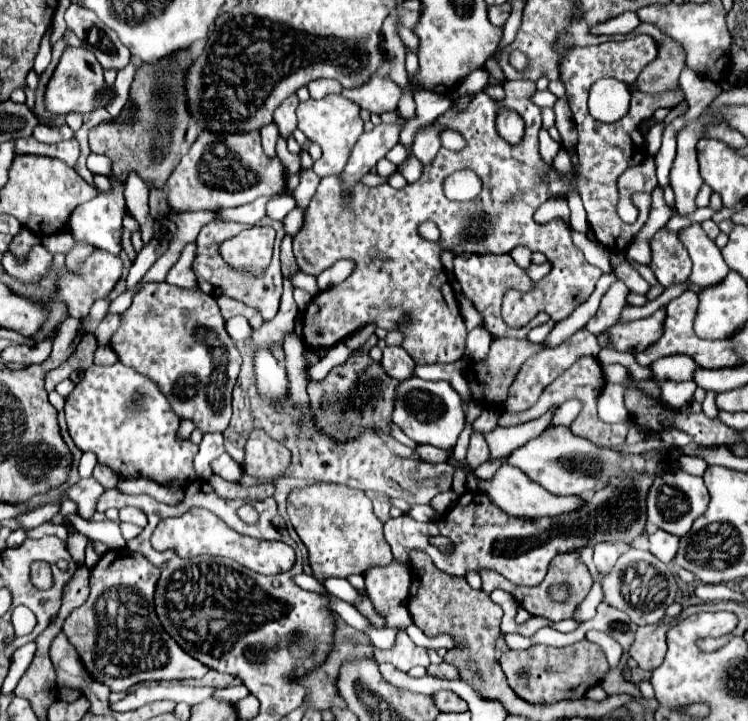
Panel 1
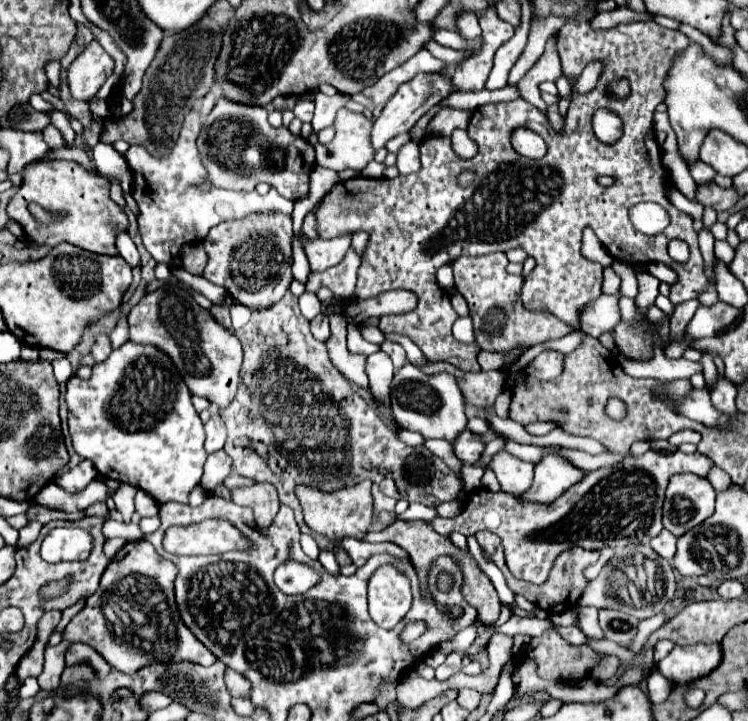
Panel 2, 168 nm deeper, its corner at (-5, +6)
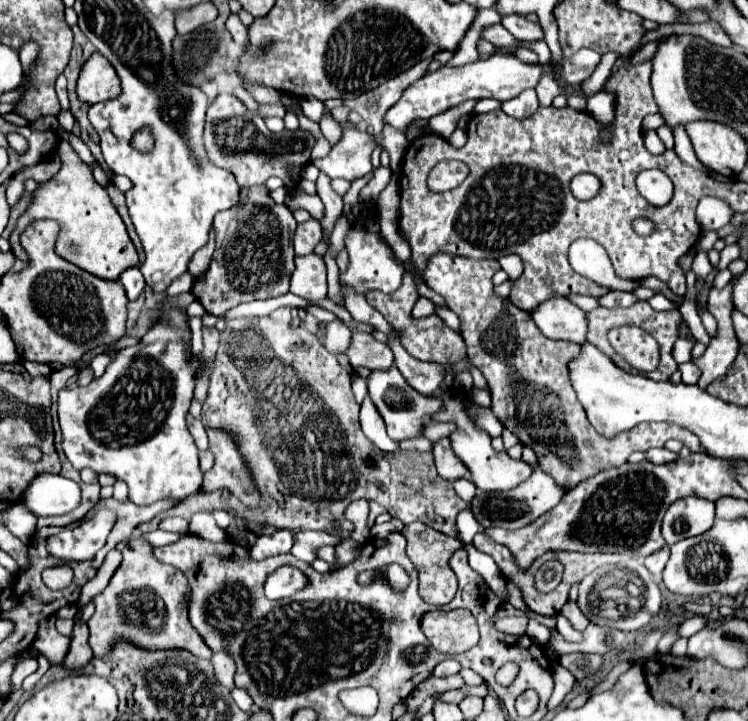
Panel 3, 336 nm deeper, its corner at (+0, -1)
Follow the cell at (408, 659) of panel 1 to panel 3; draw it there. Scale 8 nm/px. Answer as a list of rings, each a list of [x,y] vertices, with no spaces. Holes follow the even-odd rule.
[[[446,659],[435,667],[433,672],[434,676],[446,677],[454,674],[458,674],[461,669],[461,665],[455,659]]]

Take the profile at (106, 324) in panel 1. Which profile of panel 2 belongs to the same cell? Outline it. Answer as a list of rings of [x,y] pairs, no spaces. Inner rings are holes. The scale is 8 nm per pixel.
[[[106,333],[98,335],[98,337],[96,337],[96,343],[94,343],[94,347],[92,347],[92,355],[94,355],[94,359],[100,363],[100,361],[104,361],[104,359],[110,355],[110,351],[112,351],[110,337],[108,337]]]

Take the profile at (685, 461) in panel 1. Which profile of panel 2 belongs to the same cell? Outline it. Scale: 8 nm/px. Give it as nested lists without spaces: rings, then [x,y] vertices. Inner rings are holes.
[[[712,467],[712,471],[708,471],[708,481],[712,483],[712,487],[716,489],[716,491],[722,491],[722,489],[726,489],[732,481],[728,479],[728,475],[720,469],[720,467]]]

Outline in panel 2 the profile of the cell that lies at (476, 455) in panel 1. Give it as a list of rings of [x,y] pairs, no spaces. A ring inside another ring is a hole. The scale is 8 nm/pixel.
[[[464,431],[454,443],[454,453],[462,463],[476,463],[486,445],[488,445],[486,437],[480,437],[472,431]]]

